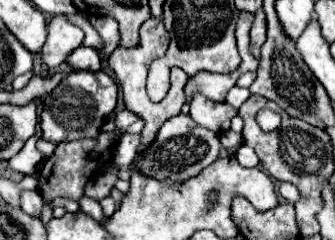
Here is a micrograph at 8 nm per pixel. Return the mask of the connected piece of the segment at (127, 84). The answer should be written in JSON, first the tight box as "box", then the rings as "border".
{"box":[108,19,188,157],"border":[[[150,19],[150,21],[146,21],[146,23],[142,25],[142,29],[140,29],[140,43],[138,43],[136,47],[132,47],[132,49],[118,47],[118,49],[108,57],[108,63],[110,63],[110,67],[114,69],[114,73],[116,73],[116,77],[118,77],[118,81],[120,81],[120,87],[122,87],[122,93],[124,93],[124,105],[126,105],[126,109],[132,111],[134,115],[138,115],[138,117],[144,121],[144,129],[140,131],[140,145],[138,145],[138,151],[136,151],[138,157],[144,153],[144,149],[148,149],[148,145],[152,145],[152,141],[156,139],[156,133],[158,133],[160,125],[162,125],[164,121],[168,121],[170,117],[178,115],[180,109],[182,109],[182,105],[188,101],[188,99],[186,99],[186,93],[184,93],[184,85],[186,85],[186,81],[188,81],[188,75],[186,75],[182,69],[178,69],[178,67],[172,69],[172,75],[170,75],[170,77],[172,77],[172,79],[170,79],[172,87],[170,87],[168,95],[166,95],[160,103],[152,103],[152,101],[148,99],[148,93],[146,93],[148,65],[150,65],[154,59],[164,57],[168,45],[170,45],[170,35],[168,35],[168,31],[164,29],[164,23],[162,23],[162,21],[156,21],[156,19]]]}

